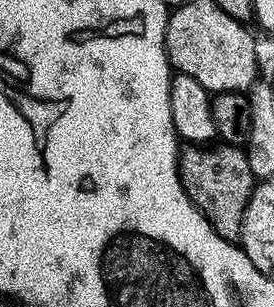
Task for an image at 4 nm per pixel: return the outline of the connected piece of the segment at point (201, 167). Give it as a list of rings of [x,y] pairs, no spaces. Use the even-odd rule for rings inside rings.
[[[219,143],[216,149],[211,147],[191,147],[185,153],[185,161],[191,164],[195,177],[182,178],[187,196],[207,218],[207,224],[224,237],[234,242],[243,231],[243,212],[247,209],[247,200],[251,198],[253,174],[247,166],[247,154],[242,148],[232,144]]]

